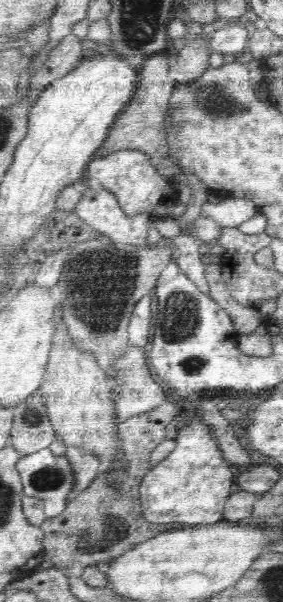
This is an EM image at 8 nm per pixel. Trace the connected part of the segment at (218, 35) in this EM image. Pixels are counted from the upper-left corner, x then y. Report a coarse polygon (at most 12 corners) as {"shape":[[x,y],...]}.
{"shape":[[249,22],[210,30],[209,45],[228,59],[245,48]]}

